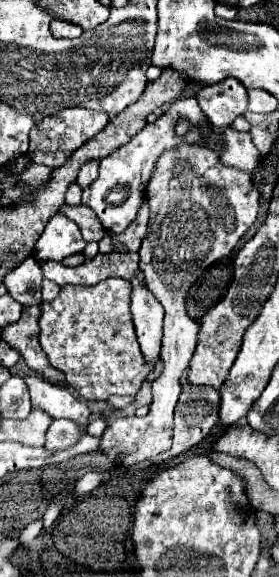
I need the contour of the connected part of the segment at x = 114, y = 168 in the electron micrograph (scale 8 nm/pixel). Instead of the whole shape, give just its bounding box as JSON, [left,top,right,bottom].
[82,97,210,233]

